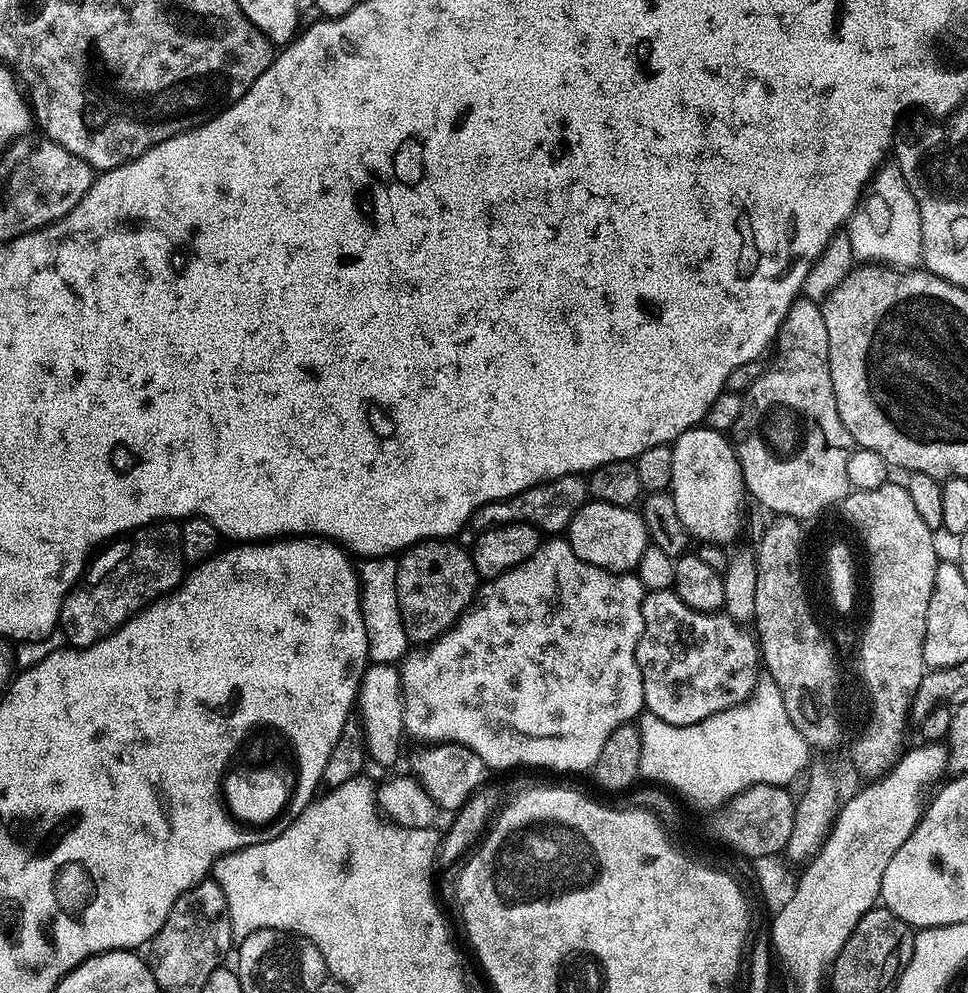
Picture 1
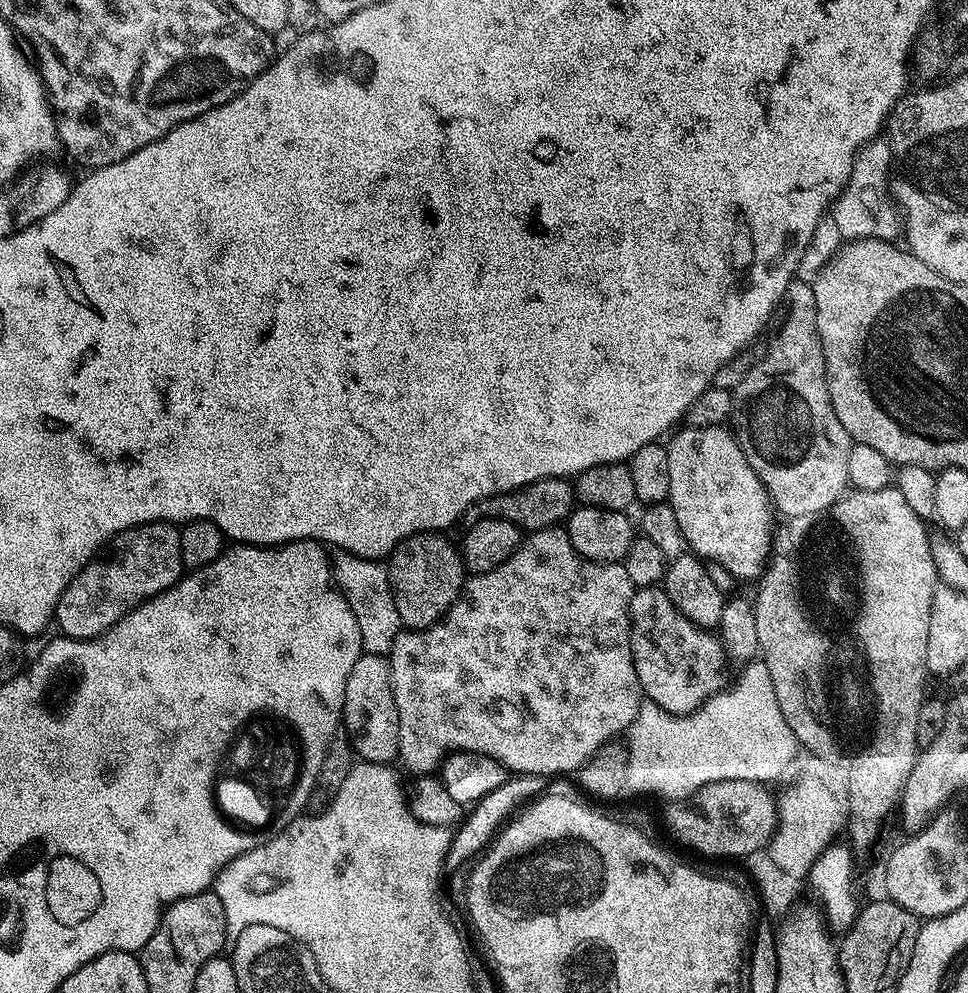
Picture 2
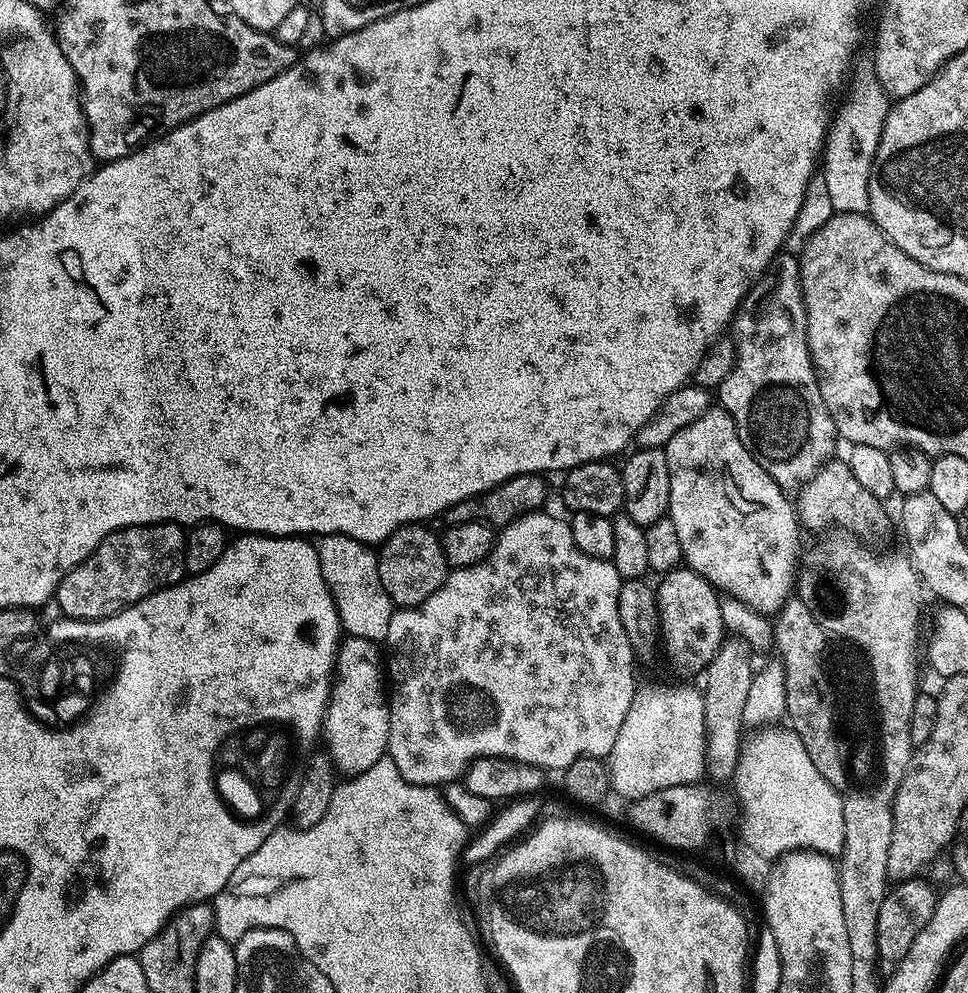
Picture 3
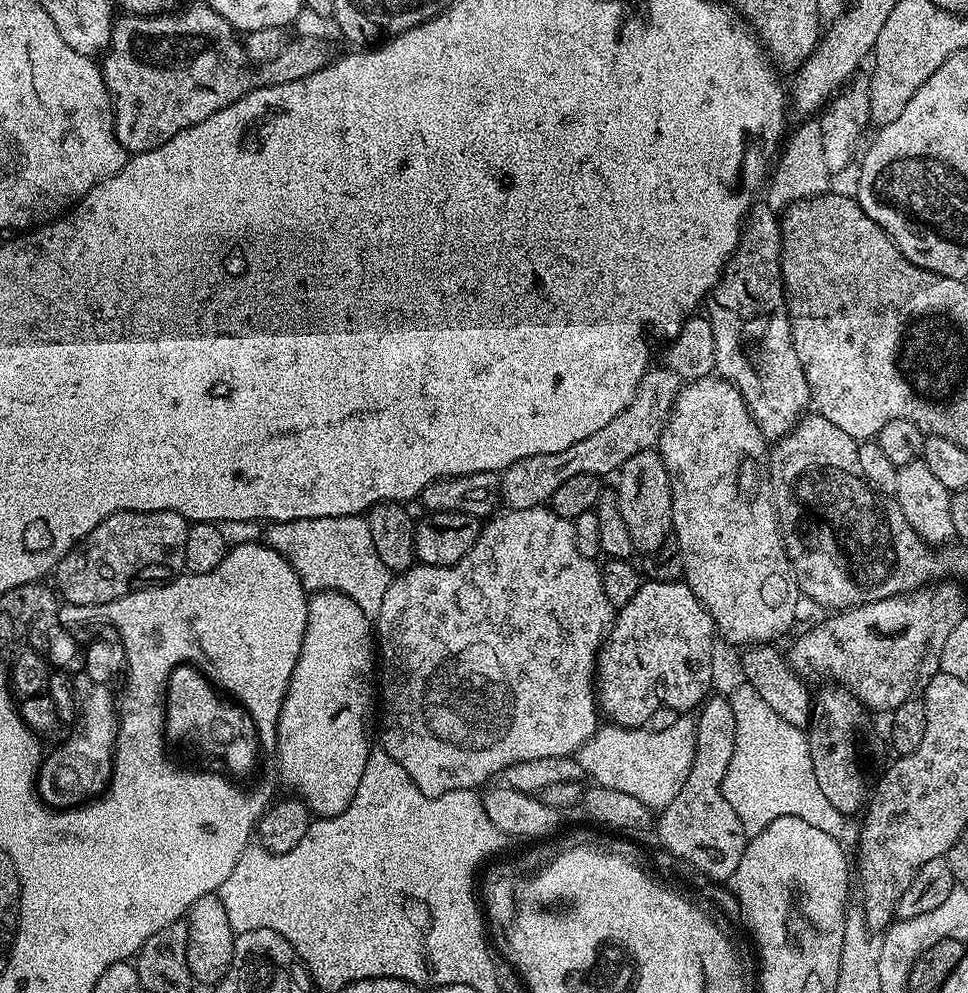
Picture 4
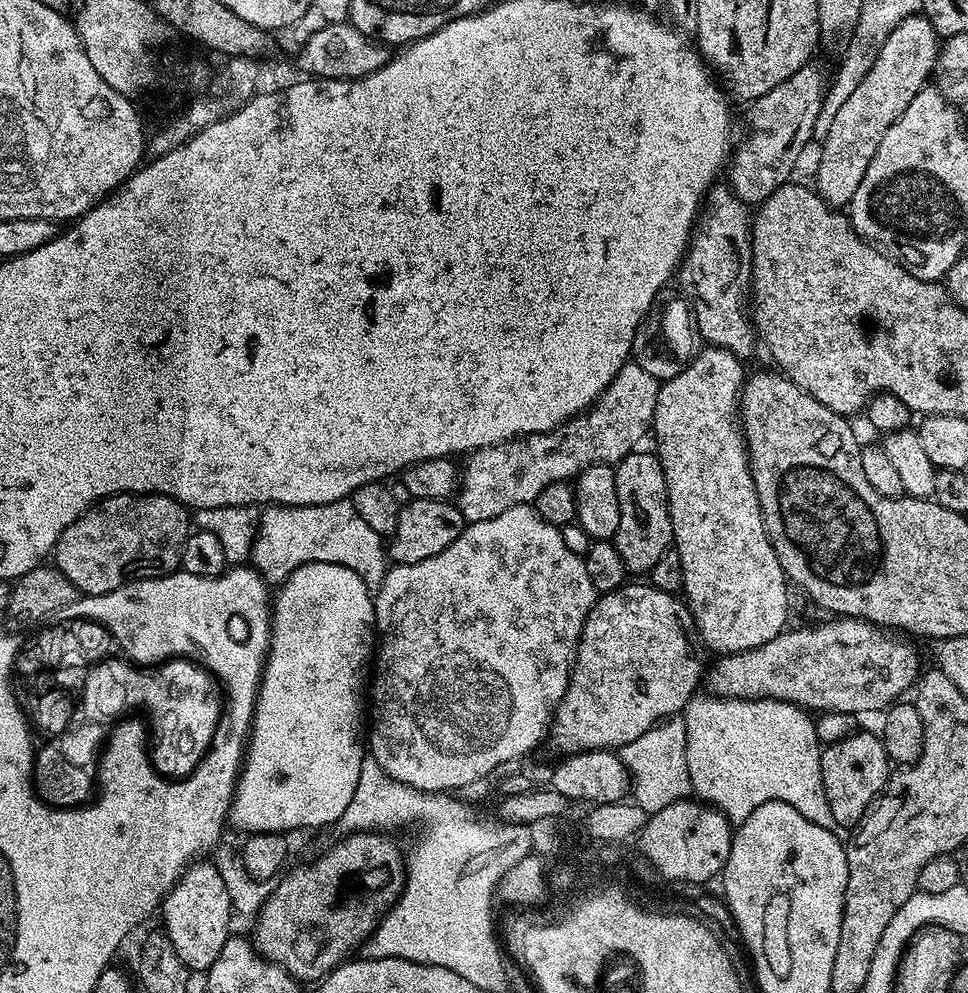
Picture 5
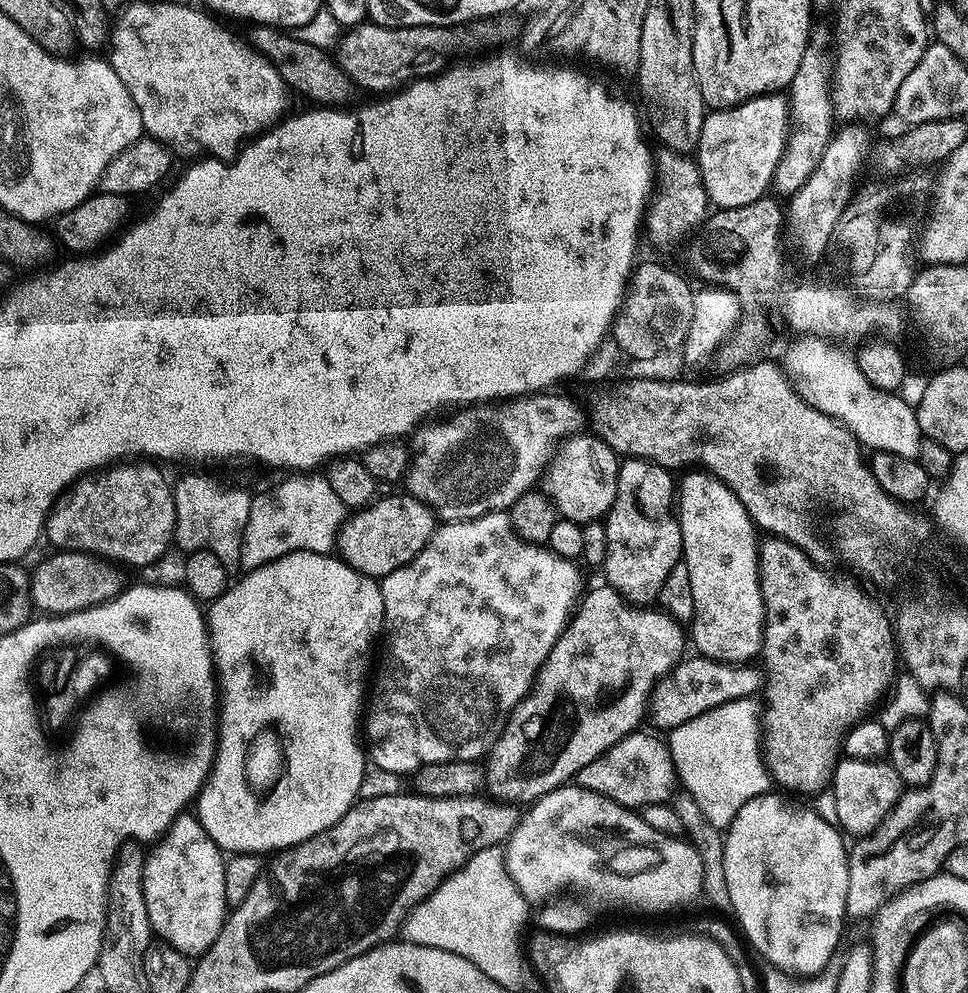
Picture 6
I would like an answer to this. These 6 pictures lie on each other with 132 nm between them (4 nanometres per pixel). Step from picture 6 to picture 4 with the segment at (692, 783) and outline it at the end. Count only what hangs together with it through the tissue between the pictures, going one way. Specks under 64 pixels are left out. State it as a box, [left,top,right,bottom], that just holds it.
[722,682,845,838]

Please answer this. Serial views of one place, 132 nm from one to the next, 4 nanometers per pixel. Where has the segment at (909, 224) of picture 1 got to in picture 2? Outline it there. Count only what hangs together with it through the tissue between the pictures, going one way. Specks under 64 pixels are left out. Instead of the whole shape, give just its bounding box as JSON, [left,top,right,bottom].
[830,138,902,241]

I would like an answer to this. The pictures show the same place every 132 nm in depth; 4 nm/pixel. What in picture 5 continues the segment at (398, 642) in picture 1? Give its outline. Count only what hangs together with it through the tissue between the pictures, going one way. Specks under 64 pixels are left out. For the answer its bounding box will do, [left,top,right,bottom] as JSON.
[250,500,390,589]

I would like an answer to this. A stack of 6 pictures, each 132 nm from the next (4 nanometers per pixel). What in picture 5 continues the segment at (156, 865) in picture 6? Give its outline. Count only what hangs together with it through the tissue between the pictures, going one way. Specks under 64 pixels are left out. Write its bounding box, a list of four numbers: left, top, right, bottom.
[162,862,234,974]

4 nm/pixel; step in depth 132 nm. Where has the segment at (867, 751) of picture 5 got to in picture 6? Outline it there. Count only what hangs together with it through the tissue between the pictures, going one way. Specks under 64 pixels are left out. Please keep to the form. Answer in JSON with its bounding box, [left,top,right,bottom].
[830,758,902,837]

